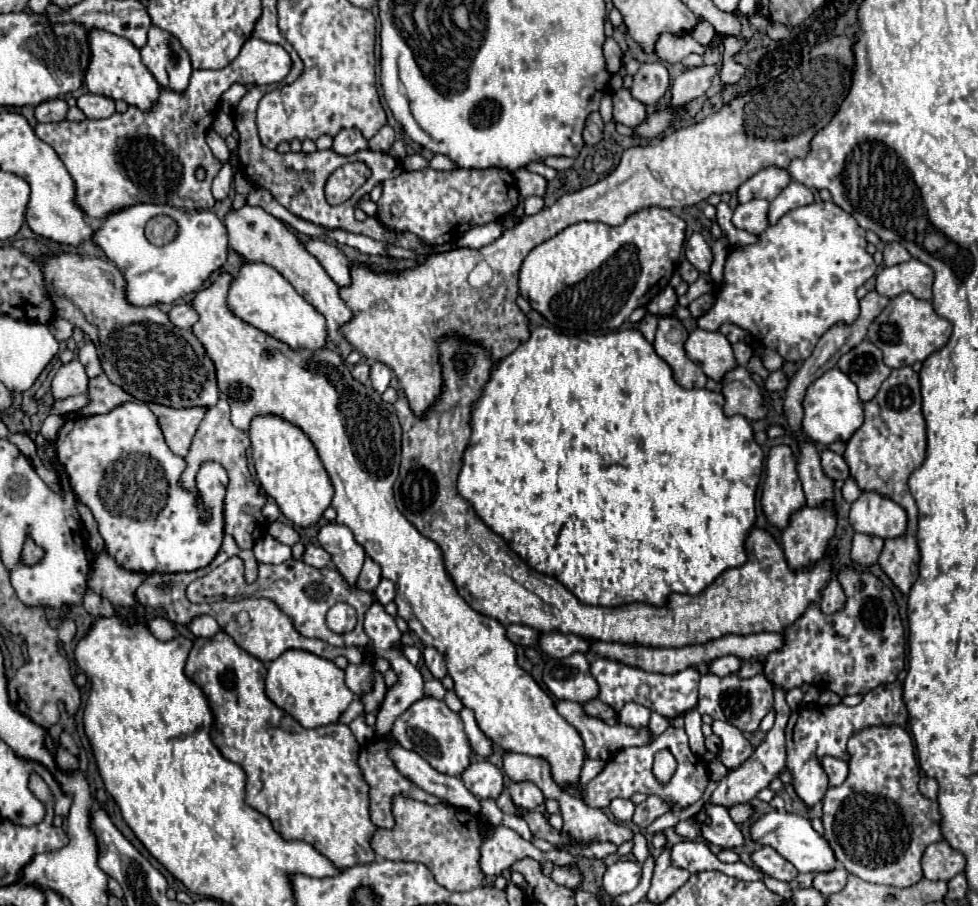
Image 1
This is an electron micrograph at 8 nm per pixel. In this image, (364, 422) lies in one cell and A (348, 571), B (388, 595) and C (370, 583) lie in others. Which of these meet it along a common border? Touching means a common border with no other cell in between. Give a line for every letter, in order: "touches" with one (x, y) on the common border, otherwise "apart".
A: touches (353, 536)
B: touches (394, 585)
C: touches (377, 563)

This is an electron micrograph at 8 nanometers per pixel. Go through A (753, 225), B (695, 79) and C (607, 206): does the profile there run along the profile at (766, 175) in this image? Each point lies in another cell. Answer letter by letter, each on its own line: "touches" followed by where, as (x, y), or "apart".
A: touches (754, 199)
B: apart
C: touches (759, 171)

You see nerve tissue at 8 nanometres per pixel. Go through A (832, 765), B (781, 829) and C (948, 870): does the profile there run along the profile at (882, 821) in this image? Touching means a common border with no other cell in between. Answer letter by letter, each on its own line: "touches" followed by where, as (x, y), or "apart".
A: touches (844, 779)
B: touches (831, 848)
C: touches (923, 854)

